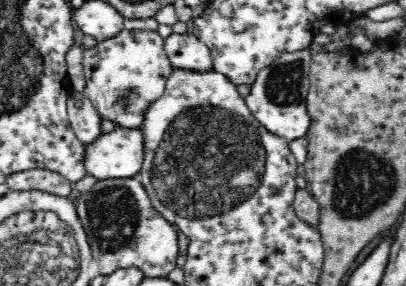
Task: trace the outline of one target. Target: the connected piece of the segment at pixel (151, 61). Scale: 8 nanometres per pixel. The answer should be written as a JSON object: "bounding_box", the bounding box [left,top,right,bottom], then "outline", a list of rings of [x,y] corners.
{"bounding_box":[82,29,173,128],"outline":[[[123,29],[113,38],[98,41],[95,46],[84,48],[83,72],[87,79],[87,86],[82,93],[99,111],[103,120],[111,120],[125,128],[141,128],[151,103],[163,96],[167,80],[173,69],[164,49],[164,38],[157,31]]]}

